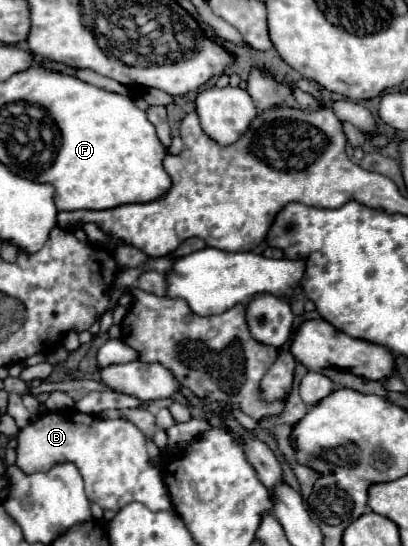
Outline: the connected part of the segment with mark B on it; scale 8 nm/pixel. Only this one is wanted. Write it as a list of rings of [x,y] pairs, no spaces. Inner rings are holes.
[[[66,409],[40,415],[20,429],[16,437],[16,465],[24,473],[50,471],[58,463],[72,463],[78,467],[88,487],[88,499],[102,509],[120,511],[128,503],[138,501],[152,511],[174,511],[160,469],[154,469],[150,459],[136,459],[136,425],[124,417],[102,419]],[[116,451],[122,459],[116,459]]]

